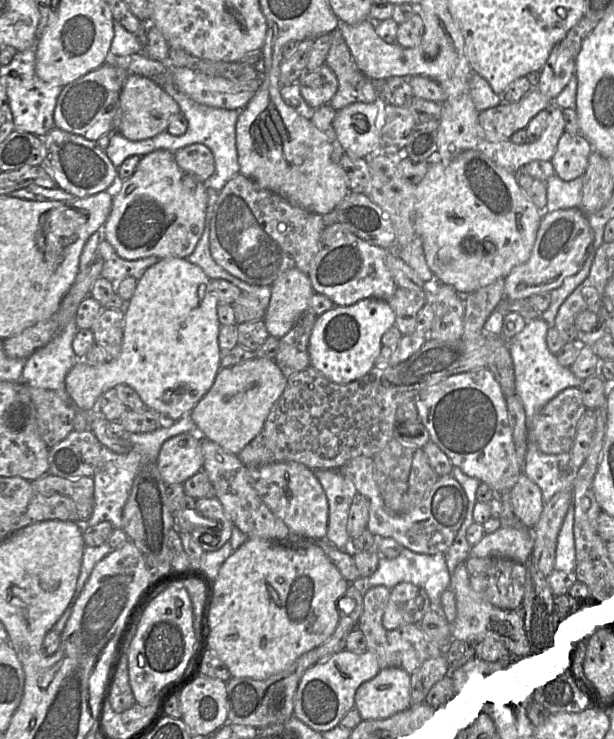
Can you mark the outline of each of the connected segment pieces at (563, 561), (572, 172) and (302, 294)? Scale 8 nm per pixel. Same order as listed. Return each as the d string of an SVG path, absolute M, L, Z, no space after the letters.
M572 504L558 536L555 570L575 574L577 562L574 538L574 516L574 506Z
M565 131L550 161L559 178L571 181L585 174L591 153L592 146L584 135Z
M298 269L282 273L271 285L271 297L264 315L269 335L281 339L303 313L314 294L308 274Z

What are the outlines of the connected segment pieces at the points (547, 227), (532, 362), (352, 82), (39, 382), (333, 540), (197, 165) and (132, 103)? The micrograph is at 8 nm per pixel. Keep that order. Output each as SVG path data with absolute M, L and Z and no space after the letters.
M579 207L558 209L552 212L542 212L540 227L527 262L516 266L505 278L505 299L528 299L532 295L551 292L560 287L563 281L576 274L582 267L593 242L593 231L587 214Z
M539 317L526 323L524 329L517 335L507 340L507 345L513 360L516 395L520 398L526 414L526 426L530 428L530 421L534 415L539 412L551 399L557 396L561 391L567 388L580 388L582 380L577 378L569 367L559 364L557 356L552 354L547 347L548 323Z
M337 29L331 37L325 64L334 72L338 88L329 105L338 111L353 103L378 102L374 82L357 67L341 32Z
M73 318L61 331L43 347L35 351L22 370L22 380L27 386L58 392L71 402L65 388L65 377L79 360L72 341L79 328Z
M317 469L314 473L328 501L328 530L326 540L343 552L351 550L347 522L352 501L358 492L354 483L339 469Z
M194 143L174 152L178 166L185 172L204 182L215 170L214 156L204 144Z
M131 74L125 81L119 100L119 131L126 139L141 141L167 130L171 119L180 113L177 102L151 79Z

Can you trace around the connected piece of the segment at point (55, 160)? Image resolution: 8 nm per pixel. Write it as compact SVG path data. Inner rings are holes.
M53 127L44 137L45 158L43 167L52 176L56 185L74 195L83 198L105 191L116 179L117 168L98 147L96 141Z

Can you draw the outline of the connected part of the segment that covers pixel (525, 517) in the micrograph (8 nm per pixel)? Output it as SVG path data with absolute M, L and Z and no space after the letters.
M523 473L511 490L510 497L517 517L525 528L533 530L545 506L541 488Z

